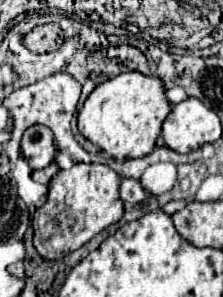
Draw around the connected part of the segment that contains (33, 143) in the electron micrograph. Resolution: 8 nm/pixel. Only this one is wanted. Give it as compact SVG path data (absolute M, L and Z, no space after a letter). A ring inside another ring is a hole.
M30 126L20 140L20 152L28 160L30 168L46 168L56 154L52 130L46 126Z

